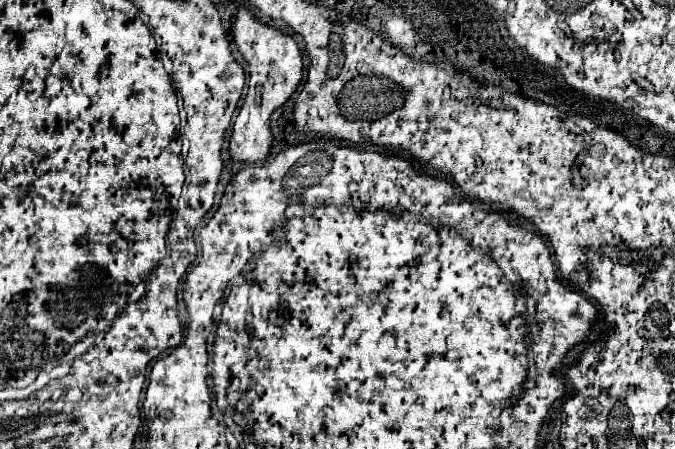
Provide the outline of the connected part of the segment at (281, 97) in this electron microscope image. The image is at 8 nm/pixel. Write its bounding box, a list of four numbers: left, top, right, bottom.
[229,6,303,162]

